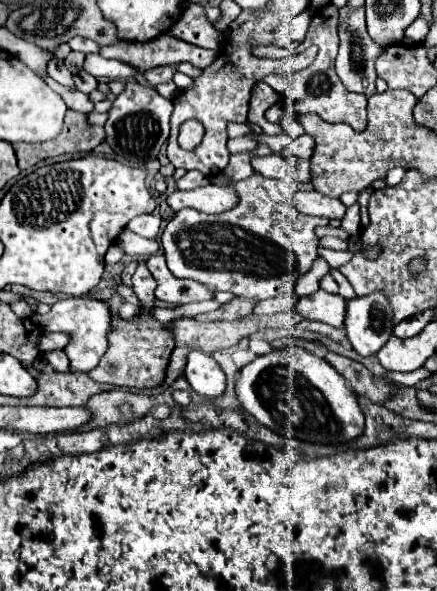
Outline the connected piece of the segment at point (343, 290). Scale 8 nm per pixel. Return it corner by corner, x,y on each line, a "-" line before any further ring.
330,270
330,274
334,276
334,280
338,282
338,286
340,286
340,296
344,296
346,300
350,300
350,298
356,298
356,292
352,290
352,286
350,286
350,282
346,280
346,276
340,272
340,270

